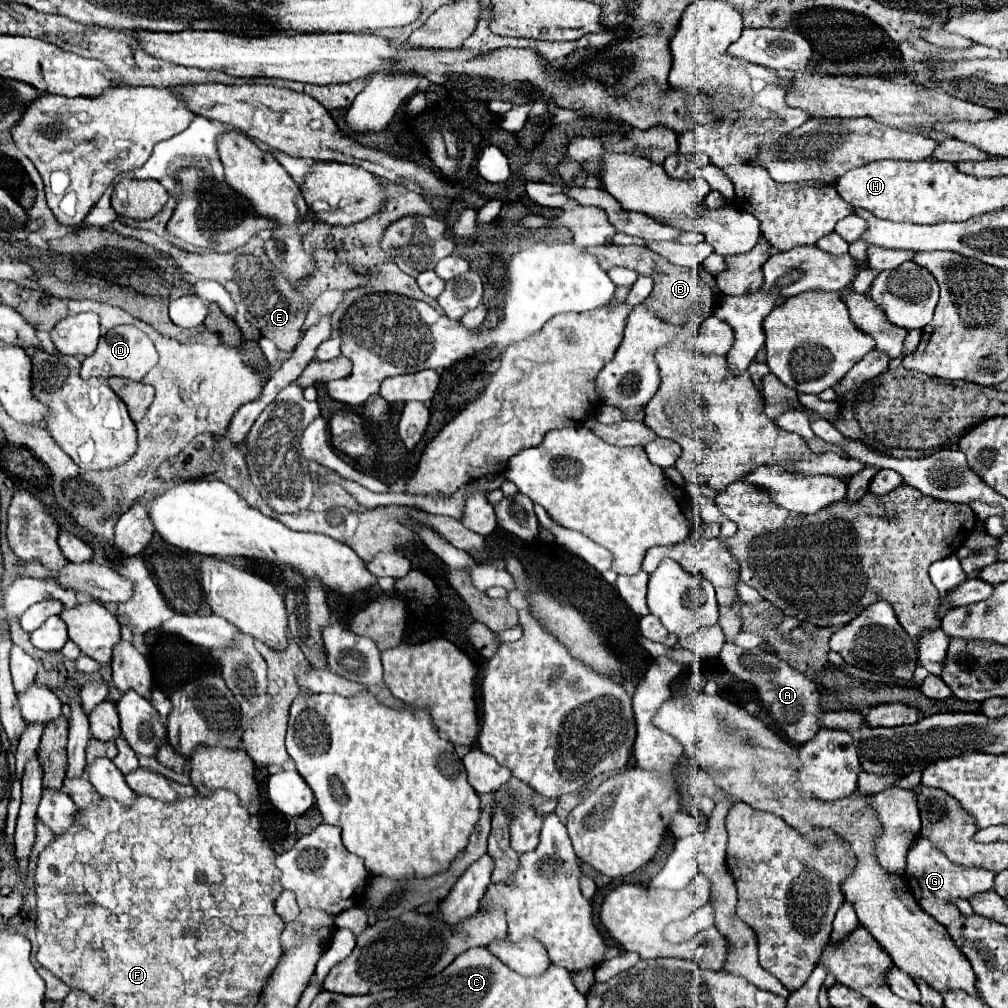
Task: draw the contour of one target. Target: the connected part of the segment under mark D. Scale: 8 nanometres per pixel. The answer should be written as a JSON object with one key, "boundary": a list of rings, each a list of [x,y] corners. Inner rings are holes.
{"boundary":[[[119,325],[119,327],[105,331],[99,339],[97,351],[83,359],[81,377],[83,379],[89,379],[89,377],[101,377],[101,379],[125,377],[131,381],[141,381],[149,373],[149,369],[153,369],[157,365],[157,361],[159,361],[157,349],[155,349],[153,341],[143,331],[139,331],[133,325]]]}

